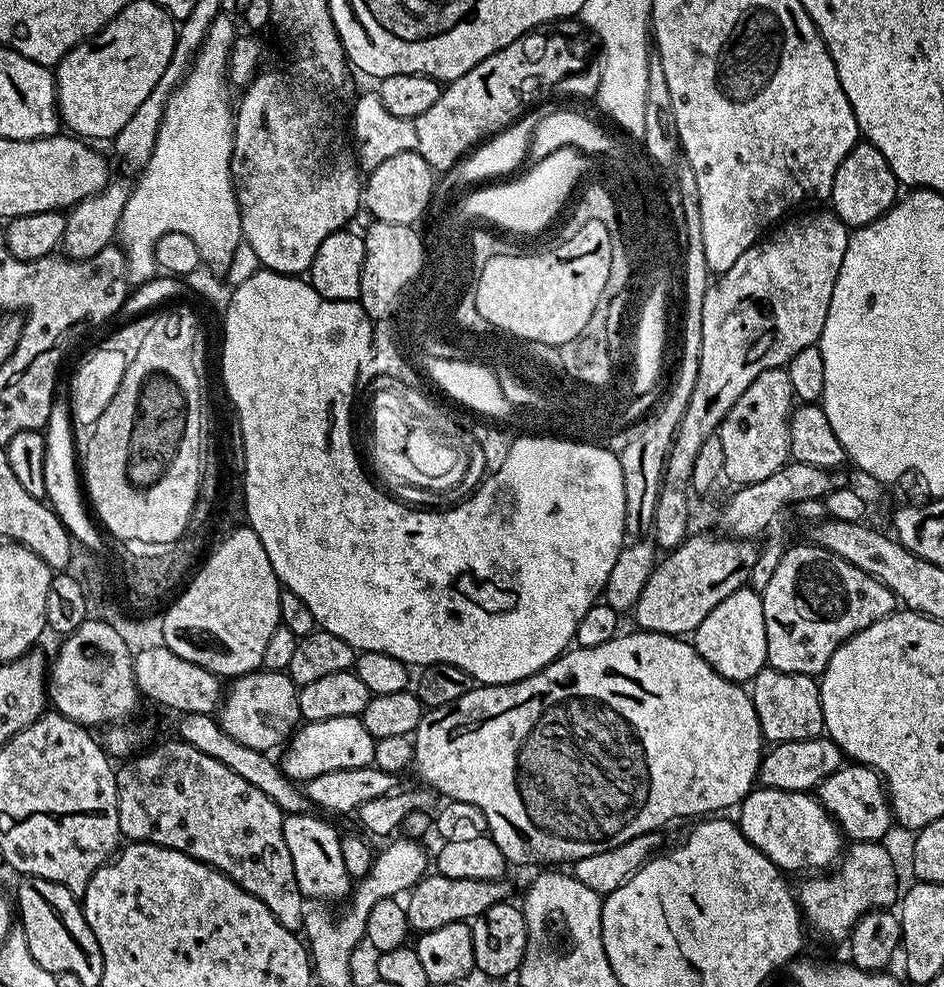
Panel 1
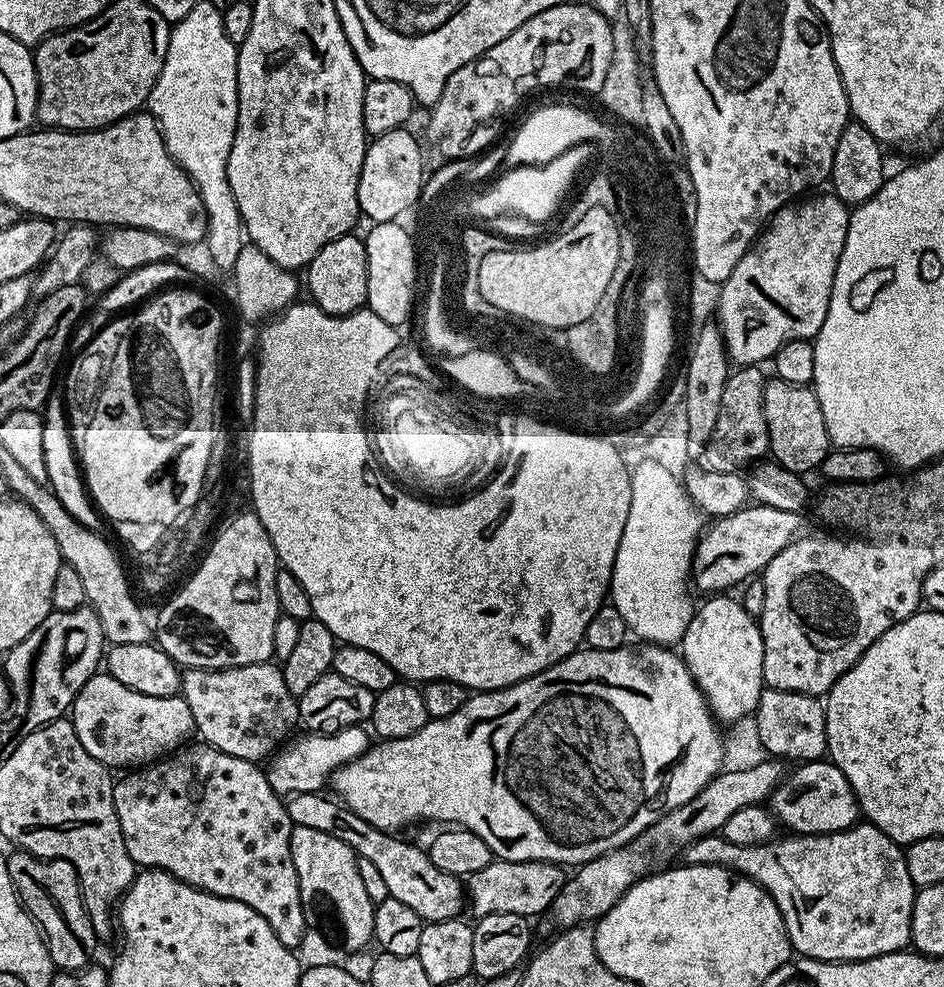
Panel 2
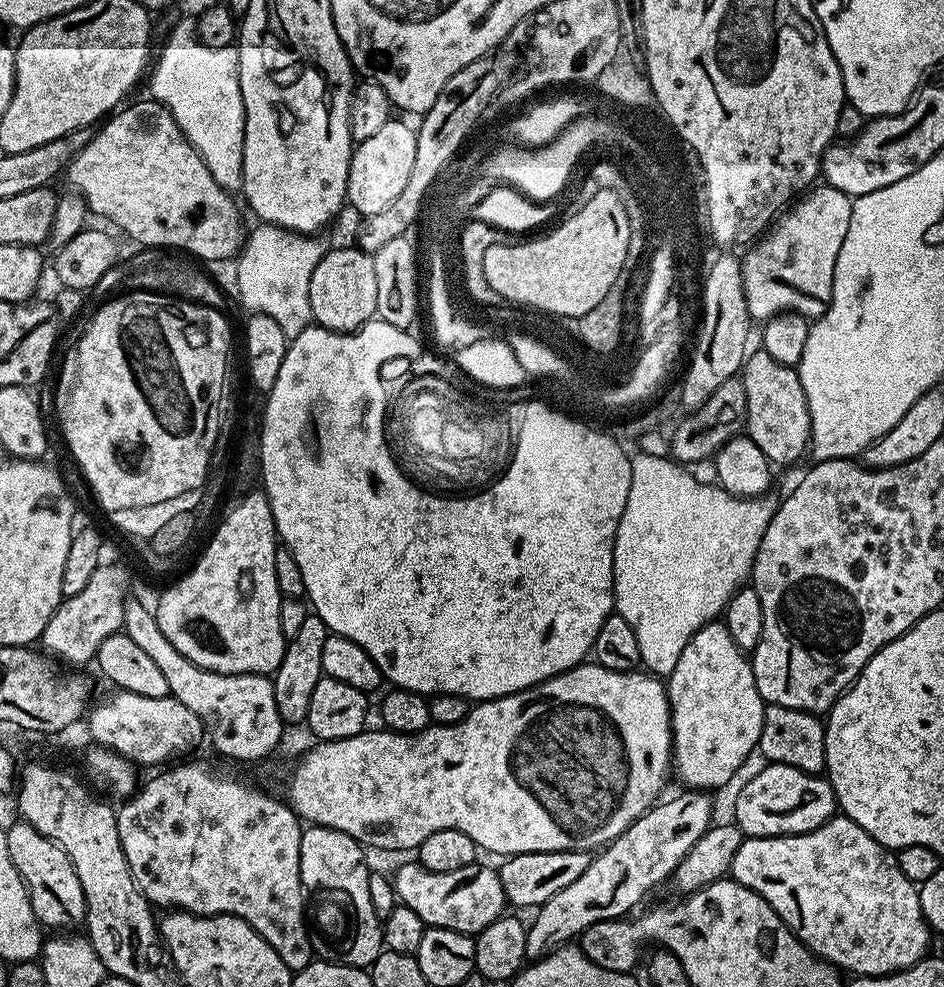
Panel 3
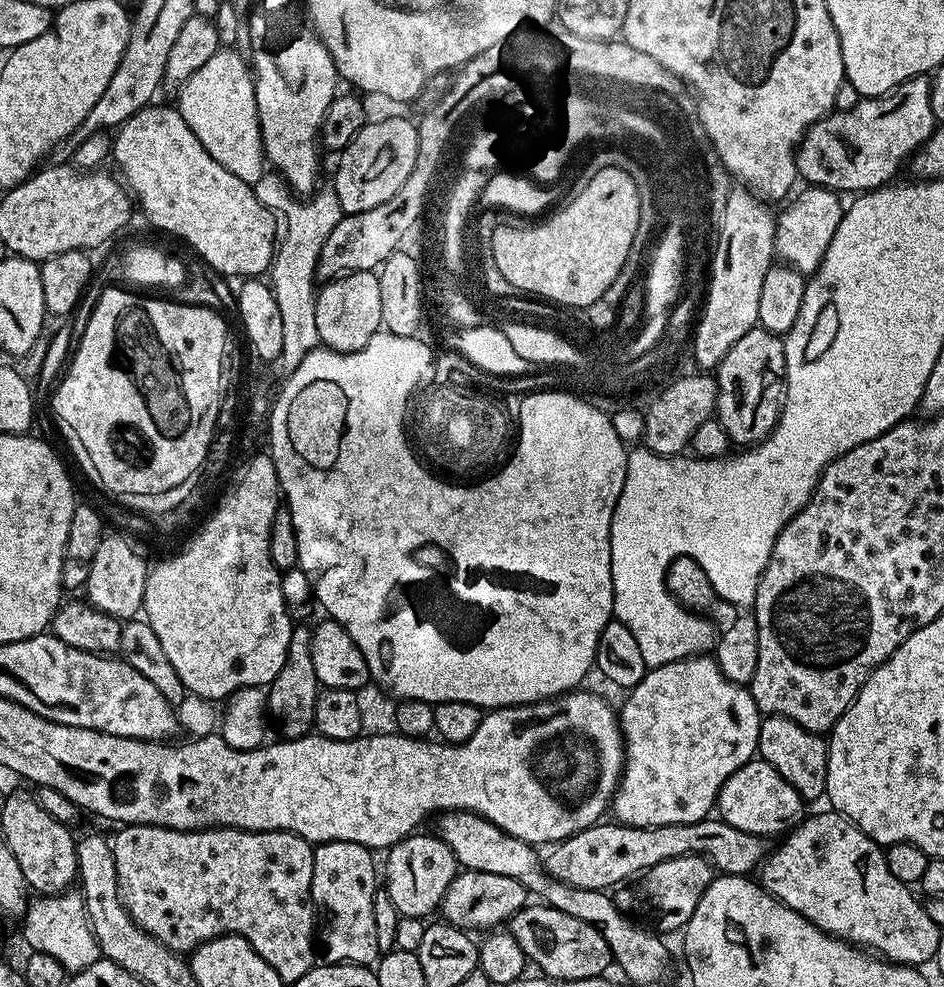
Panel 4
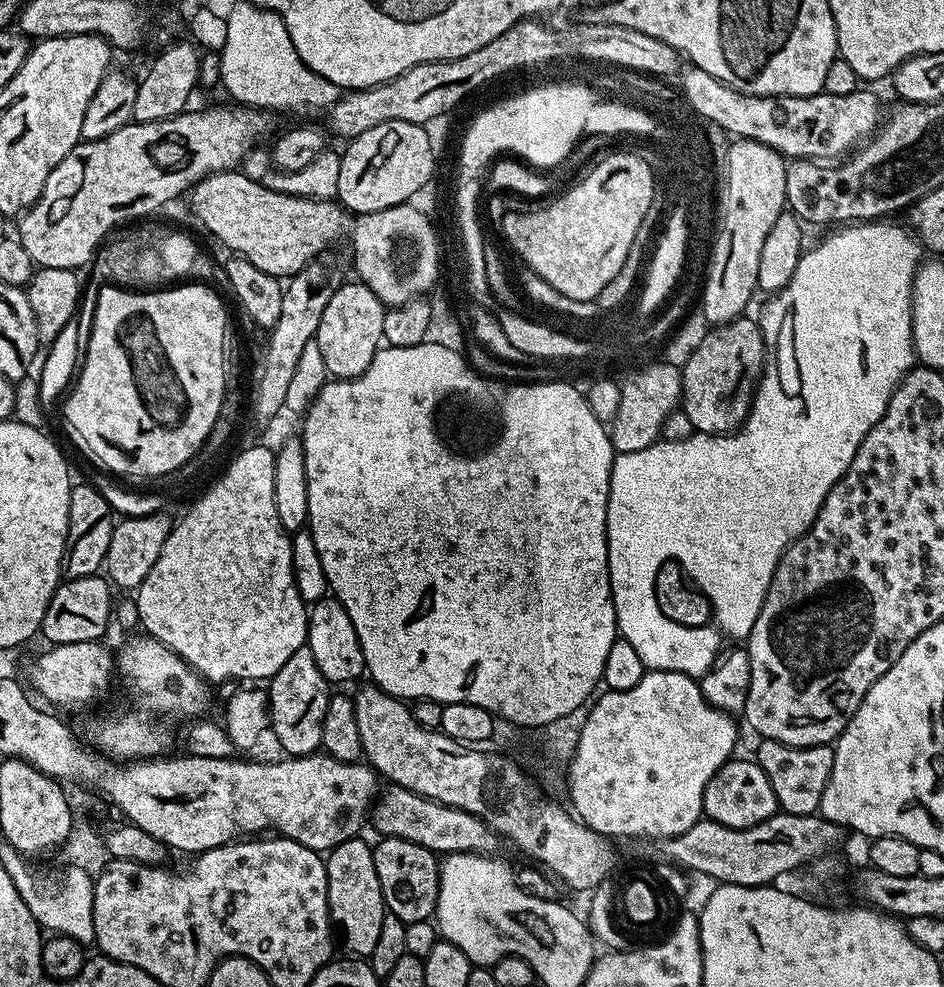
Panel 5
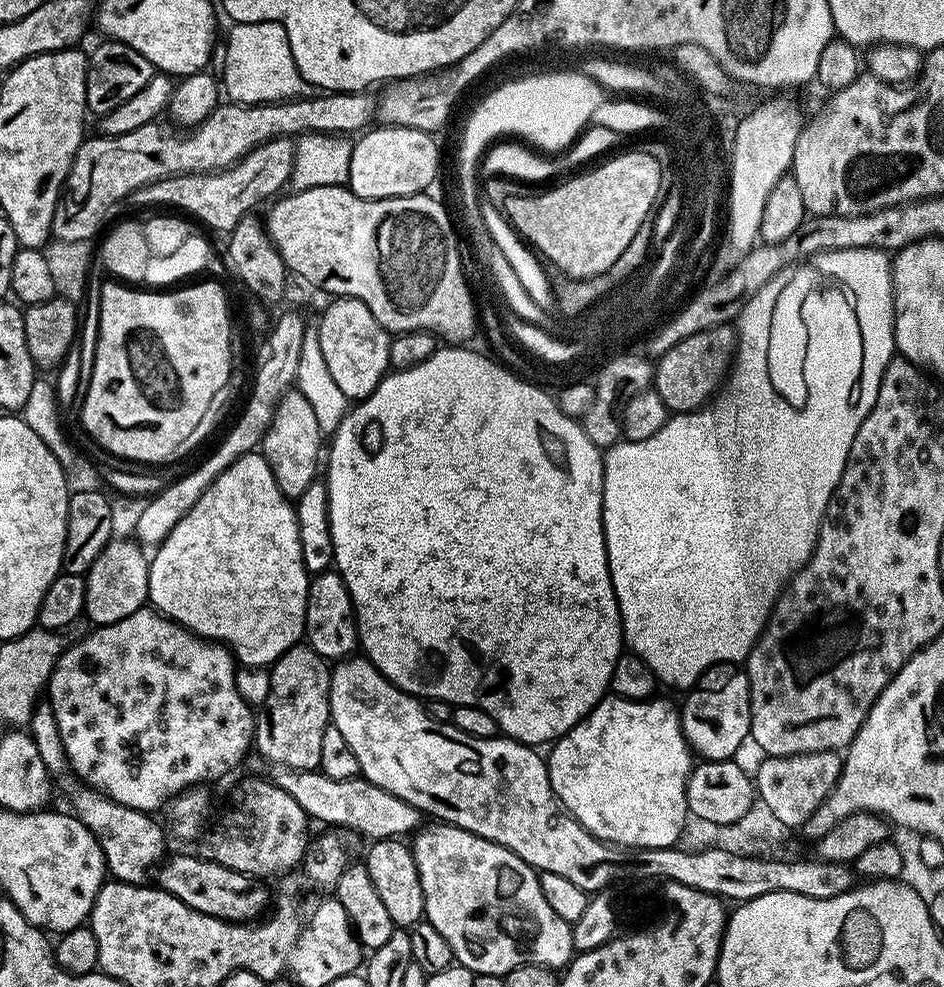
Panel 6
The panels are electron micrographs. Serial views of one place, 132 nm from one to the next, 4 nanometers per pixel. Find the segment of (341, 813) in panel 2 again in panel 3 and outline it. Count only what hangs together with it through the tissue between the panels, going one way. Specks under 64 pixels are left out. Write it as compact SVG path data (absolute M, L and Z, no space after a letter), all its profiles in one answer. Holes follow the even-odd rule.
M412 860L399 866L392 876L392 883L401 905L414 910L427 927L450 929L471 936L479 935L502 916L508 904L499 871L478 862L458 870L430 872L419 861Z

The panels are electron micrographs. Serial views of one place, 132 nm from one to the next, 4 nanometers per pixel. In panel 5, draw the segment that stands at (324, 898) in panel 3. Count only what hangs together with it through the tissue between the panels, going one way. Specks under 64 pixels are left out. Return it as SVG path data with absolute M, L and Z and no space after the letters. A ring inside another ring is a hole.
M360 839L342 842L327 853L328 914L339 935L340 932L344 935L344 944L352 951L349 953L356 958L368 958L378 943L386 909L382 886L374 870L373 845Z

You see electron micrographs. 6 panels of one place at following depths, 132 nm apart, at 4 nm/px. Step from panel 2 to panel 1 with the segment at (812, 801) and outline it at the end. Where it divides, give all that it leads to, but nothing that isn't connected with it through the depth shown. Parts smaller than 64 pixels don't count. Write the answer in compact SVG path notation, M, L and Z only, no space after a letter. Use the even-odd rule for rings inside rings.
M848 762L837 772L830 774L830 778L820 783L818 799L840 827L841 833L847 839L849 836L849 841L875 844L883 841L883 836L894 828L892 805L888 802L884 781L874 769L864 764Z

